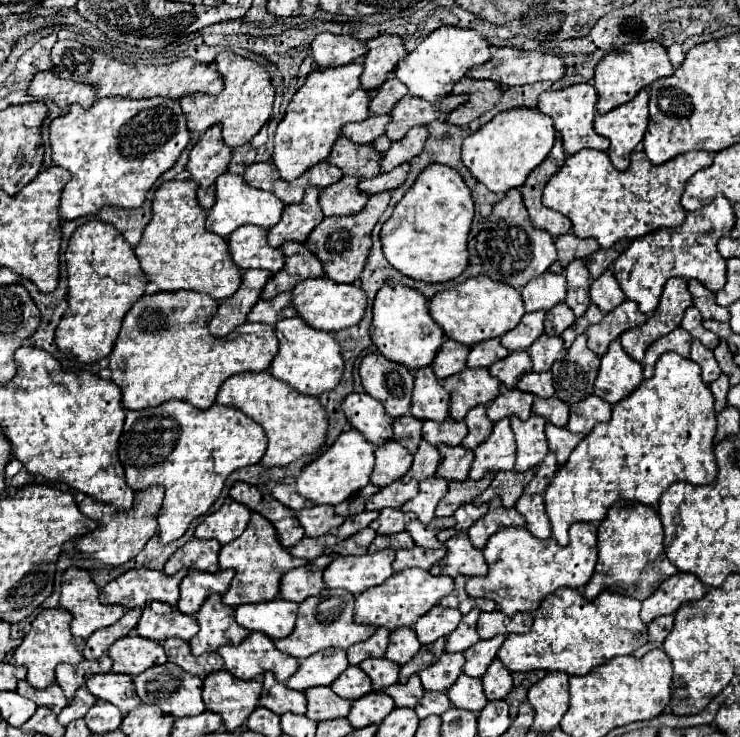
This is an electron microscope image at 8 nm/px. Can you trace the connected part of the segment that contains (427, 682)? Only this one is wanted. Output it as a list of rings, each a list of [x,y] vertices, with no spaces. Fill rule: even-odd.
[[[444,652],[440,660],[436,660],[434,664],[430,664],[420,672],[424,690],[438,690],[438,692],[448,690],[456,682],[456,678],[462,674],[462,668],[464,668],[464,654]]]

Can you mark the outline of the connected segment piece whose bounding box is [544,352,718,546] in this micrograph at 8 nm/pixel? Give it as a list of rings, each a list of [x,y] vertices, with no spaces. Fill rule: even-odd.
[[[666,352],[658,358],[654,376],[642,380],[642,384],[624,400],[612,406],[610,422],[596,424],[588,436],[572,450],[572,456],[558,468],[552,482],[546,486],[544,504],[552,524],[552,536],[560,546],[568,544],[568,528],[574,522],[600,522],[614,502],[630,500],[646,506],[654,506],[662,492],[674,482],[712,484],[718,468],[714,462],[714,438],[716,412],[714,396],[700,378],[700,366],[690,358],[682,358],[676,352]]]

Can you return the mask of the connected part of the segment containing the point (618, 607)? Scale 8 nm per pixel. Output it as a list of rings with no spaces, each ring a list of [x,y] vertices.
[[[558,588],[554,594],[546,596],[540,608],[534,612],[532,630],[526,634],[508,634],[502,644],[498,658],[510,672],[526,672],[526,670],[550,670],[550,672],[566,672],[566,674],[588,674],[592,668],[608,662],[620,654],[632,654],[646,640],[646,624],[638,616],[640,600],[632,596],[624,596],[618,592],[600,592],[596,600],[586,600],[576,588]]]

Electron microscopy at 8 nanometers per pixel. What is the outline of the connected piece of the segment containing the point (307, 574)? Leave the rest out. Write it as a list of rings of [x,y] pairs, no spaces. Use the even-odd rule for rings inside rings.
[[[322,554],[316,560],[308,562],[306,566],[286,572],[284,580],[280,582],[280,598],[290,602],[302,602],[308,596],[320,594],[326,588],[322,580],[322,572],[334,558],[336,554]]]

